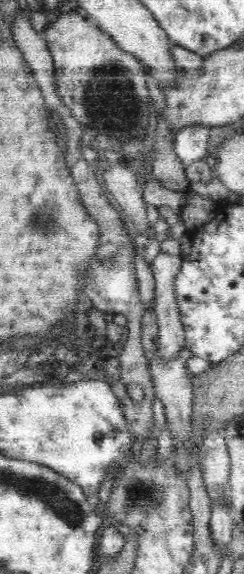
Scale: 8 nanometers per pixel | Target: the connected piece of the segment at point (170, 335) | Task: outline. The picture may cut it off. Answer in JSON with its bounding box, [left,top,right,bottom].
[151,251,185,360]

